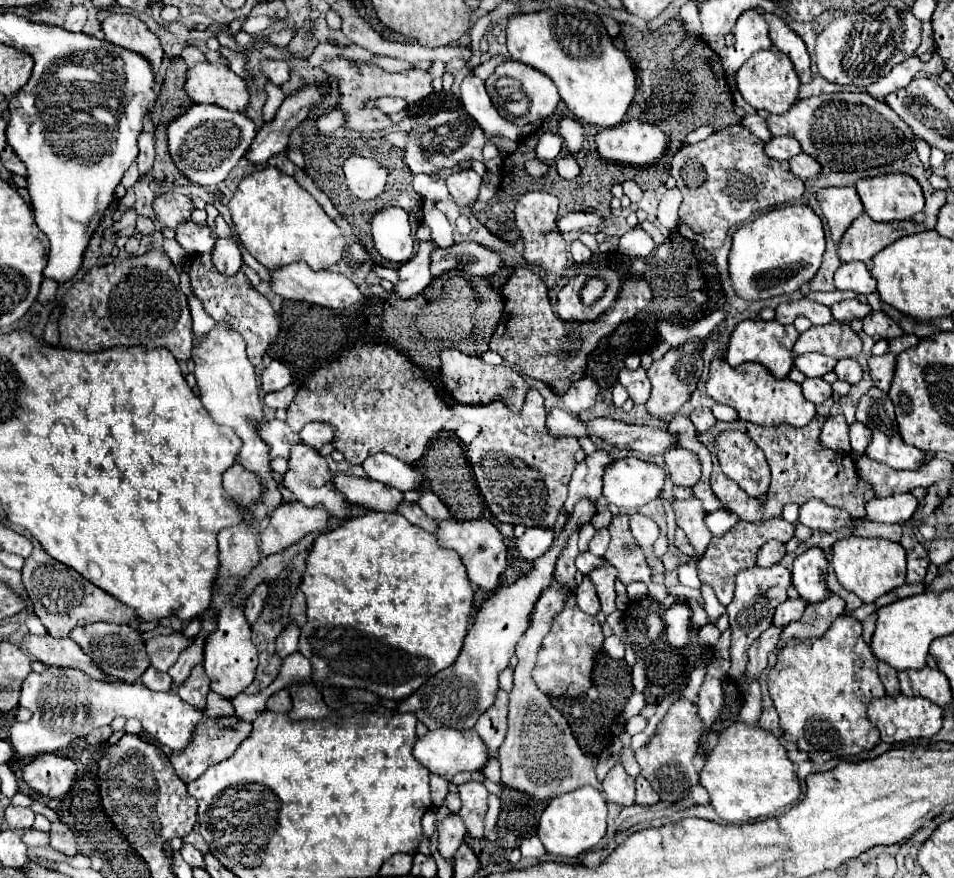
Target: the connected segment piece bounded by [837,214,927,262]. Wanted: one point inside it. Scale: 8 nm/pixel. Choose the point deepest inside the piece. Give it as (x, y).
(865, 237)

